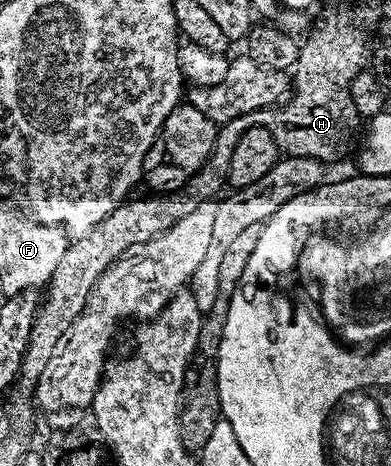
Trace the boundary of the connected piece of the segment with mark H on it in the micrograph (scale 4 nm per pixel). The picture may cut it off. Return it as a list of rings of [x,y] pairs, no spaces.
[[[343,22],[343,26],[327,26],[323,34],[308,33],[305,38],[307,43],[304,41],[300,45],[299,60],[293,70],[293,93],[286,105],[270,111],[271,122],[267,120],[270,115],[267,110],[255,110],[252,114],[237,116],[237,120],[222,123],[216,129],[211,155],[181,189],[155,192],[150,195],[152,198],[132,197],[113,208],[113,212],[109,212],[105,220],[98,222],[91,230],[80,233],[76,237],[79,239],[76,242],[74,239],[68,245],[65,256],[61,256],[57,268],[53,268],[53,276],[46,284],[39,309],[35,311],[33,332],[29,332],[29,344],[25,348],[25,356],[19,369],[20,383],[34,384],[39,381],[49,360],[63,345],[63,339],[67,337],[73,320],[81,316],[89,300],[89,292],[93,284],[97,284],[105,268],[109,268],[134,246],[145,244],[173,228],[177,220],[185,220],[185,216],[189,216],[193,208],[203,202],[218,199],[224,193],[233,148],[239,137],[249,128],[267,126],[269,122],[271,135],[277,140],[280,151],[292,158],[305,156],[331,164],[334,158],[339,158],[346,152],[347,145],[351,142],[351,129],[361,122],[357,104],[353,104],[351,84],[359,74],[359,54],[369,48],[369,42],[363,39],[364,36],[362,29],[351,30],[351,22]]]

